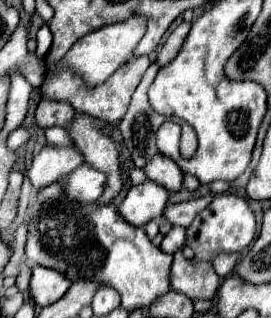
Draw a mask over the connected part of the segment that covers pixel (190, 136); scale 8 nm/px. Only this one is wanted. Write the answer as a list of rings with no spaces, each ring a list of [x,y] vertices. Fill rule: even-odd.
[[[176,120],[182,126],[182,156],[186,158],[186,150],[196,148],[196,132],[192,132],[190,124],[184,124],[182,120]]]

